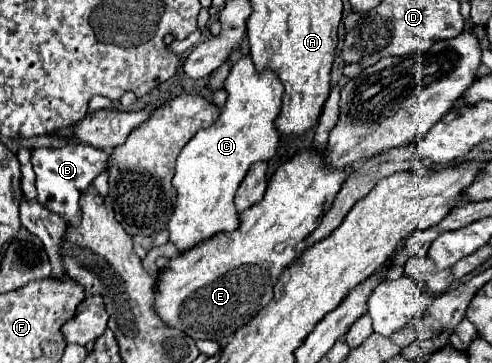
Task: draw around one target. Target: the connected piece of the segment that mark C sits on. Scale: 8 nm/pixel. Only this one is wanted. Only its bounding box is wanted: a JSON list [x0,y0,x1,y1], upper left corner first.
[167,54,283,250]

